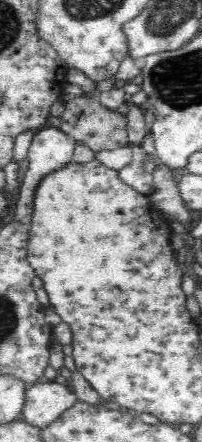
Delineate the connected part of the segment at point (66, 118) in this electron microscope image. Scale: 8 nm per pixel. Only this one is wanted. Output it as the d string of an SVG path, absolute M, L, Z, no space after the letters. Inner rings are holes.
M76 96L76 98L69 99L64 105L64 112L60 118L62 119L60 129L66 134L70 134L76 143L84 145L94 152L114 150L114 148L129 144L126 117L118 111L104 106L98 97Z

